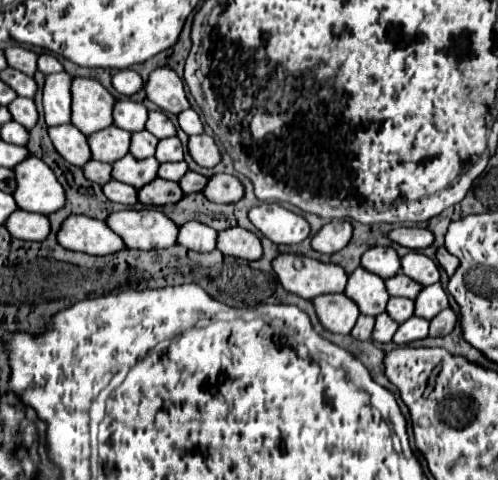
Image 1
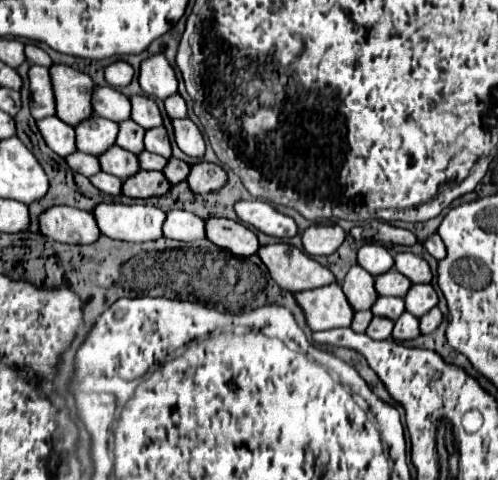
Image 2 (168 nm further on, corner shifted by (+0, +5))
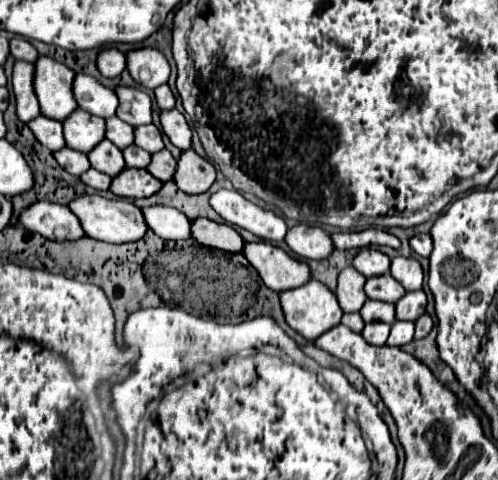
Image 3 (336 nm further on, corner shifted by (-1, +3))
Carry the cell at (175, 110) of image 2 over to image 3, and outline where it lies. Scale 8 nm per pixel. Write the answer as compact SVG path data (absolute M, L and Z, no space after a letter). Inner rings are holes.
M168 85L156 87L154 95L156 95L156 103L158 103L160 109L172 109L174 103L176 103L176 99L174 99L174 95L172 95L172 91L170 91Z

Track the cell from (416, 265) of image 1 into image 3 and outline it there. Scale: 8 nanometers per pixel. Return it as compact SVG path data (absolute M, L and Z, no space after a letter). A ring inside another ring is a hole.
M394 257L390 265L390 275L406 289L406 291L418 291L422 289L424 273L416 259L412 257Z

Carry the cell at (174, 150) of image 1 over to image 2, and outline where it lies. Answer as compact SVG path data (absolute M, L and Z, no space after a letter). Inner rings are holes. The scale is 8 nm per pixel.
M155 127L145 133L145 149L163 157L171 157L171 143L165 127Z

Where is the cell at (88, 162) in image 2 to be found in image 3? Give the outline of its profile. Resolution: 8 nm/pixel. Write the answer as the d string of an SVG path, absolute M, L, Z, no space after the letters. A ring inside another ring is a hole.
M64 147L64 149L56 151L54 159L60 163L60 167L64 167L70 175L76 175L76 177L80 177L84 171L90 169L88 157L84 153L80 153L80 151L70 149L70 147Z

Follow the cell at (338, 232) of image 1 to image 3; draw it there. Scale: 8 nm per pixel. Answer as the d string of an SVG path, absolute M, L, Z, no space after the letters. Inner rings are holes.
M304 223L290 227L284 241L302 259L326 259L334 251L332 239L326 231Z

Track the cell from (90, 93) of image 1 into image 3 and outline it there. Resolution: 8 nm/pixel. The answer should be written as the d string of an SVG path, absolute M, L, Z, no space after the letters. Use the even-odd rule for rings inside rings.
M38 57L34 63L34 93L40 103L40 113L62 121L74 109L76 101L72 97L74 71L66 65L54 61L52 57Z

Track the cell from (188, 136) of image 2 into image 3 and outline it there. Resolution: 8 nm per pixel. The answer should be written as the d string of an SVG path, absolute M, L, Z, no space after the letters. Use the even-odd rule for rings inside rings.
M178 109L160 111L160 125L162 125L162 131L168 135L168 139L172 141L172 145L176 145L182 151L190 149L192 131Z

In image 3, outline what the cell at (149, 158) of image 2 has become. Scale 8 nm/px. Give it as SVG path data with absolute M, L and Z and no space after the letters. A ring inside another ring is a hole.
M130 145L126 149L122 149L124 153L124 161L126 161L126 167L146 167L150 163L150 153L148 151L142 151L138 145Z

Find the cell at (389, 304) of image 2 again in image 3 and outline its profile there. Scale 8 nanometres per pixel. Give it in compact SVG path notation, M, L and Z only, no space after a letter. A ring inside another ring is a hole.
M366 301L364 307L360 309L360 315L366 323L370 321L382 321L382 323L388 323L392 325L396 321L394 317L394 305L392 303L382 303L382 301Z

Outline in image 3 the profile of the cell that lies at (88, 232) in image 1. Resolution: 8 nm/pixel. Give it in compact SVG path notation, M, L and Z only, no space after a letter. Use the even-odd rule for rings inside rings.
M46 199L26 207L26 211L22 211L22 217L18 217L18 221L28 231L40 233L50 241L72 241L84 237L84 229L80 227L76 215L68 207L50 203Z

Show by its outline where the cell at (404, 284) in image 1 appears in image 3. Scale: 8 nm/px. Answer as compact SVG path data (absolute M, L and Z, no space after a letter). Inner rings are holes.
M390 273L366 279L364 291L366 291L368 299L386 301L386 303L396 303L396 301L406 293L404 287L402 287Z

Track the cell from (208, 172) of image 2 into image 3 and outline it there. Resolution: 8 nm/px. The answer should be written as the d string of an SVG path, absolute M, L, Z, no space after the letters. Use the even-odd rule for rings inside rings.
M192 149L182 151L176 165L174 181L184 193L206 193L214 183L214 179L216 169L208 159L200 157Z

